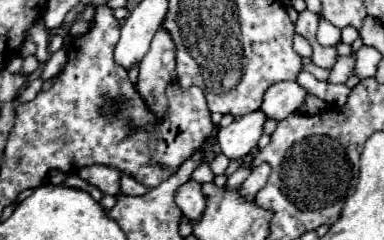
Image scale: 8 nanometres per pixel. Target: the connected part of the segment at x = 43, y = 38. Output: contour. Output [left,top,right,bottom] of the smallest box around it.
[28,22,50,62]

